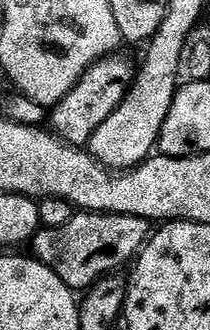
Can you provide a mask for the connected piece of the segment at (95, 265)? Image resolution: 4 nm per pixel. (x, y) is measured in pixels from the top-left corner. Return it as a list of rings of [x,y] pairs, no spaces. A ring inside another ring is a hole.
[[[78,212],[64,228],[42,228],[32,239],[33,257],[43,262],[75,292],[85,292],[101,278],[113,275],[121,266],[129,267],[150,241],[152,226],[147,219],[127,214]]]

